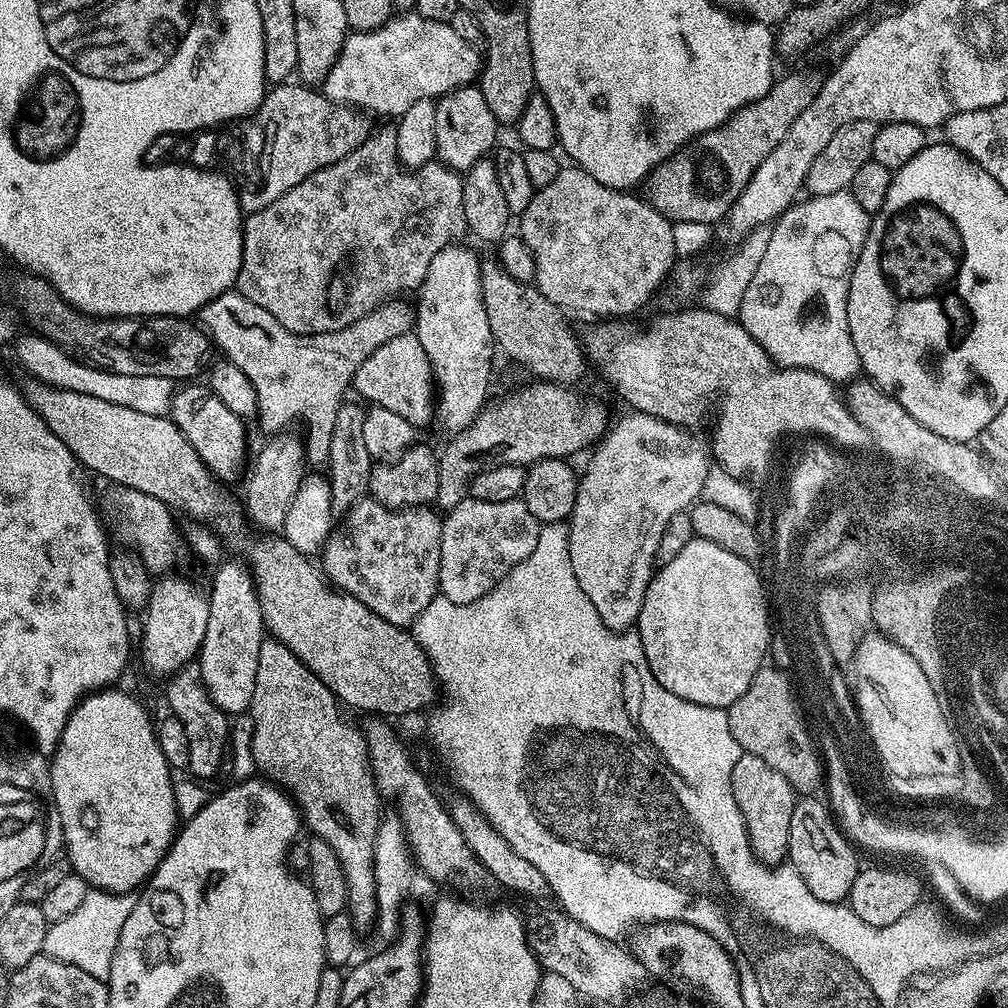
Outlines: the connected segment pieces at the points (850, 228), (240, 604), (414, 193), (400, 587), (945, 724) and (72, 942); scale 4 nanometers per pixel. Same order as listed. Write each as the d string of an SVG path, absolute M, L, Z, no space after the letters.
M851 191L822 194L821 196L809 195L807 199L801 199L793 204L791 208L786 209L771 225L770 242L766 242L766 251L763 252L762 259L758 261L758 270L754 270L754 279L750 281L750 286L746 286L742 290L742 306L738 313L738 319L740 325L764 347L768 357L775 364L780 365L781 368L805 368L811 372L822 374L827 380L831 380L837 386L842 386L859 377L862 372L858 350L854 350L854 338L850 338L850 326L848 325L848 287L850 286L852 271L858 262L858 254L862 254L862 246L868 237L870 213L862 210L862 206L858 206L858 202L852 196Z
M230 560L220 565L208 597L206 635L196 659L196 667L210 699L229 716L235 716L252 707L258 650L266 639L264 615L251 569L243 561Z
M377 127L372 135L358 146L358 150L350 150L346 158L302 178L298 186L286 190L282 198L270 202L257 212L247 213L244 221L244 249L242 250L242 266L238 270L238 278L234 285L235 291L240 292L250 302L262 306L262 310L274 314L286 330L294 334L326 334L327 332L337 332L343 328L349 328L358 318L370 314L380 304L385 304L387 300L403 297L404 292L415 293L423 284L426 274L430 270L430 262L434 262L434 254L438 254L443 248L450 244L457 243L461 239L460 235L465 235L466 225L464 222L464 211L462 210L462 186L464 181L461 173L455 172L453 168L447 168L445 164L433 162L422 165L419 170L409 170L400 163L398 158L398 138L395 127Z
M365 498L359 500L352 511L347 513L346 520L348 529L341 536L329 535L328 541L324 544L322 553L324 575L344 592L358 598L358 602L374 610L378 618L386 618L386 622L399 628L411 629L422 614L422 610L430 606L430 602L436 599L440 591L441 513L428 506L397 510L382 506L371 498Z
M867 633L856 645L852 672L854 686L856 682L854 701L861 723L872 727L884 758L896 772L924 774L954 770L956 758L962 753L956 744L955 731L953 727L951 730L949 717L941 710L941 702L928 688L908 651L881 633Z
M89 890L86 898L82 898L81 904L66 914L66 918L49 923L43 955L78 966L78 970L86 970L86 974L94 974L94 978L107 981L122 926L126 926L126 918L130 918L130 910L134 910L136 901L137 897L130 892Z

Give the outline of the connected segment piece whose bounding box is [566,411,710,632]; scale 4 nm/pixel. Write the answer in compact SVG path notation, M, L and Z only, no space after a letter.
M629 411L627 415L611 425L591 453L592 461L578 480L574 510L566 521L574 578L578 578L582 594L594 602L594 610L598 610L611 632L629 631L640 617L648 583L657 567L656 551L662 530L666 530L666 522L674 514L687 512L701 499L700 491L708 483L710 471L709 445L692 436L696 434L650 414Z

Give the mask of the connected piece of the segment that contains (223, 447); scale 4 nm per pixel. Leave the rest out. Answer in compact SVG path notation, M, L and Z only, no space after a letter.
M177 387L172 394L170 419L176 423L178 430L182 430L182 434L186 434L186 442L190 442L190 446L198 450L198 458L202 458L213 476L225 478L224 476L236 476L240 471L243 473L246 468L244 455L248 452L245 421L230 410L221 398L214 396L211 391L203 390Z

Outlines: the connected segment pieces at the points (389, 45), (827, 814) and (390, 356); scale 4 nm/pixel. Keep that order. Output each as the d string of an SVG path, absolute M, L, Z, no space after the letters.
M408 10L393 15L378 30L349 31L322 91L336 104L350 104L377 117L398 118L414 102L436 100L456 88L469 87L482 67L481 53L476 51L477 45L454 34L451 23L430 22Z
M812 794L797 799L794 814L790 814L790 838L788 839L787 863L806 882L806 890L822 902L838 904L847 901L854 886L858 871L856 865L857 849L847 835L838 827L829 805Z
M414 334L390 338L390 342L386 342L386 346L378 346L378 350L374 350L374 354L370 354L370 358L366 358L366 362L362 362L362 366L358 366L354 392L361 396L361 398L359 397L361 401L372 400L368 402L371 402L375 407L394 410L394 414L402 414L402 418L406 418L406 422L410 422L417 430L423 429L423 424L433 423L434 381L432 367L430 366L430 358L426 356L426 350L422 350L422 342L418 342L418 338Z

